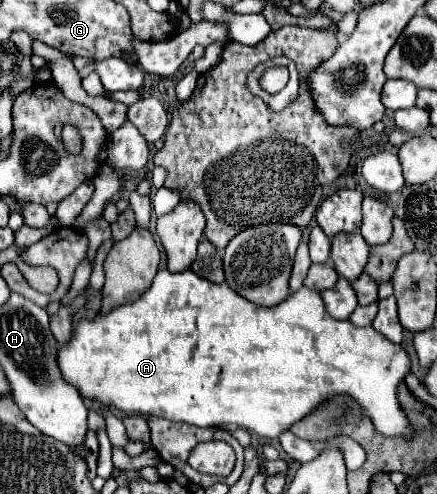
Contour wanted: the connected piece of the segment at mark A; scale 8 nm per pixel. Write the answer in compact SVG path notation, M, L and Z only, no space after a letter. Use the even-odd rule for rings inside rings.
M159 270L157 276L154 277L153 284L131 304L123 304L117 306L113 310L109 310L107 314L97 314L93 320L79 320L73 328L73 334L69 338L67 344L57 348L57 364L59 370L63 374L63 380L71 386L75 386L79 390L79 394L87 400L93 400L97 404L103 404L107 408L115 408L119 410L123 416L161 416L165 420L171 422L185 422L185 424L193 424L199 428L209 428L209 426L241 426L247 428L249 432L255 432L257 436L263 438L277 438L285 428L289 428L291 424L295 424L297 420L301 420L303 416L307 416L309 412L313 412L313 408L317 408L319 402L327 400L333 394L349 394L353 396L361 406L363 412L373 420L375 428L385 434L385 436L405 436L411 438L411 428L407 422L405 412L401 412L401 406L397 404L397 384L407 376L407 372L411 370L411 360L409 354L385 340L385 336L381 336L379 332L375 332L371 326L369 328L357 328L353 324L349 324L349 320L335 320L325 312L321 294L311 292L309 288L301 288L295 294L291 294L287 300L283 300L281 304L273 306L273 308L261 308L255 306L253 302L245 300L243 296L239 296L233 288L229 288L229 284L213 284L205 278L199 278L197 274L193 274L191 270L185 272L177 272L177 280L173 284L165 282L161 286L161 274L171 274L169 270ZM161 296L165 296L167 300L167 310L161 310Z

